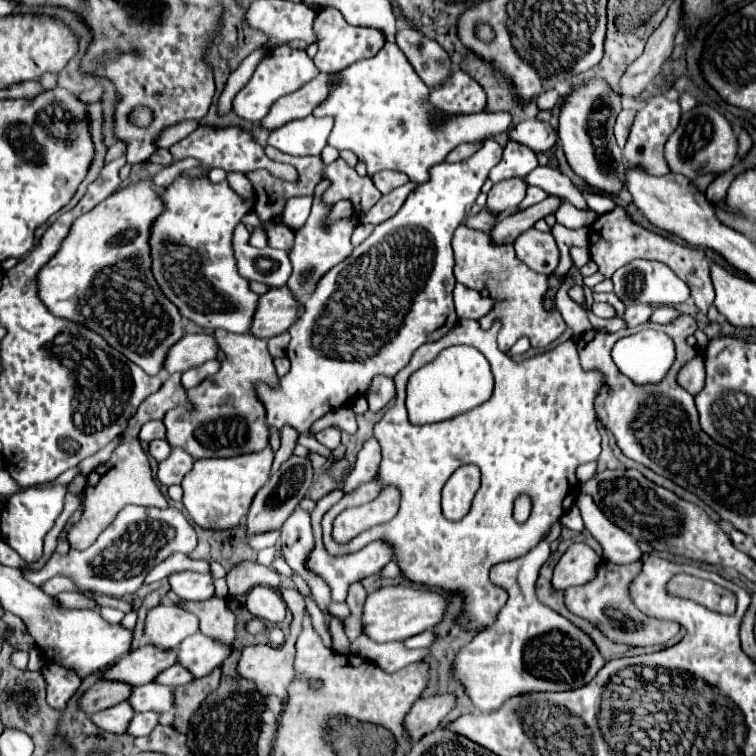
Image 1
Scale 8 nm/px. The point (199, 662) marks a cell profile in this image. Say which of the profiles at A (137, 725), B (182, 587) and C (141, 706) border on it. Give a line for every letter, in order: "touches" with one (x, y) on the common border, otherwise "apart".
A: apart
B: apart
C: apart

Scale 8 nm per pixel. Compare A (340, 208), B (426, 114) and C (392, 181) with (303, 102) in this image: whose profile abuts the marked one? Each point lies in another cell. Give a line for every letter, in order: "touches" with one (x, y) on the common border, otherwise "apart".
A: apart
B: touches (326, 95)
C: apart

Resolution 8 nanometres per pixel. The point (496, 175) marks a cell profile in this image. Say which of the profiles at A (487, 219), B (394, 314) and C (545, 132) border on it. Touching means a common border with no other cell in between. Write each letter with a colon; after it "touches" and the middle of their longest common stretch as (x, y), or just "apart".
A: apart
B: touches (496, 163)
C: touches (524, 144)

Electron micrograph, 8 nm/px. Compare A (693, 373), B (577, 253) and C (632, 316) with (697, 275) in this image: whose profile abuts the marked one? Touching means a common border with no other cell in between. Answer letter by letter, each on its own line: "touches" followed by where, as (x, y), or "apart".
A: apart
B: touches (590, 252)
C: apart

